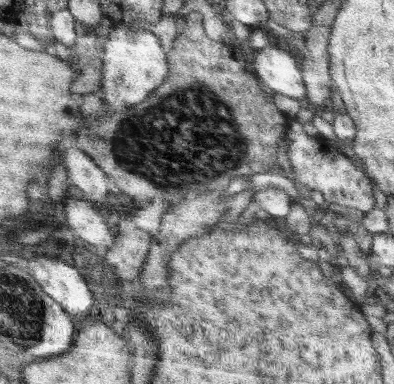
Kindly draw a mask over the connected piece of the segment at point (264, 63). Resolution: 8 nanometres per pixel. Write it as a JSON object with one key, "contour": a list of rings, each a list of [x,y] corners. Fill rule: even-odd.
{"contour":[[[274,45],[256,49],[251,65],[267,91],[297,100],[305,98],[305,83],[299,65],[287,50]]]}

